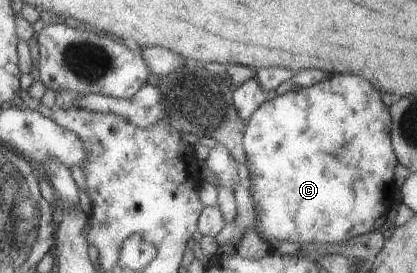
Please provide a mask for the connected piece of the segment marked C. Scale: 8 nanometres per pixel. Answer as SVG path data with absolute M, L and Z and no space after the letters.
M333 76L333 78L327 78L323 82L303 87L298 92L288 91L285 94L277 95L272 100L263 102L253 112L249 122L246 122L246 129L243 133L243 148L251 180L248 189L251 193L251 198L253 198L255 214L257 214L257 226L249 226L249 229L254 228L261 240L267 244L271 240L298 244L303 242L333 244L347 242L356 236L373 231L375 221L381 216L386 216L387 212L389 212L389 206L396 204L398 187L395 184L393 172L395 172L395 166L399 162L392 145L391 129L392 116L389 108L381 100L381 92L375 90L361 76Z

